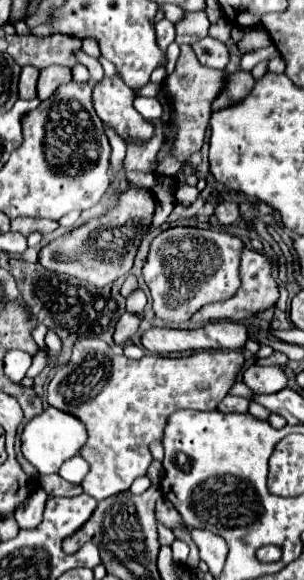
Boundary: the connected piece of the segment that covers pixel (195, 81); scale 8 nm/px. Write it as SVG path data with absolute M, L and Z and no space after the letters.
M182 45L182 53L178 57L174 73L170 73L164 79L164 89L170 95L170 107L174 107L174 127L176 127L176 137L172 141L166 141L162 149L156 155L156 161L162 161L166 155L176 157L180 163L186 163L186 159L202 149L204 143L204 133L206 125L210 121L210 103L222 89L226 79L226 71L214 71L210 67L204 67L198 63L194 51L190 45Z

